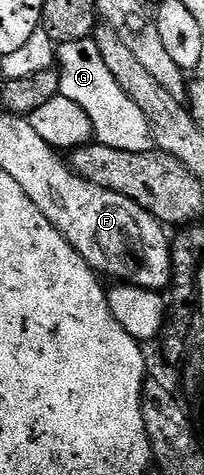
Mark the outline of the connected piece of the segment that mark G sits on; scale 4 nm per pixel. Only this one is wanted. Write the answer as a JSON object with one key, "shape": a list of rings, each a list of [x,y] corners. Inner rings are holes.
{"shape":[[[94,38],[58,44],[57,70],[59,93],[69,97],[69,101],[73,101],[85,111],[91,122],[94,138],[98,142],[129,153],[152,150],[151,130],[149,121],[145,121],[145,113],[141,113],[141,109],[133,105],[125,89],[117,85],[117,77],[109,73],[105,61],[101,58],[101,49],[97,49]]]}

